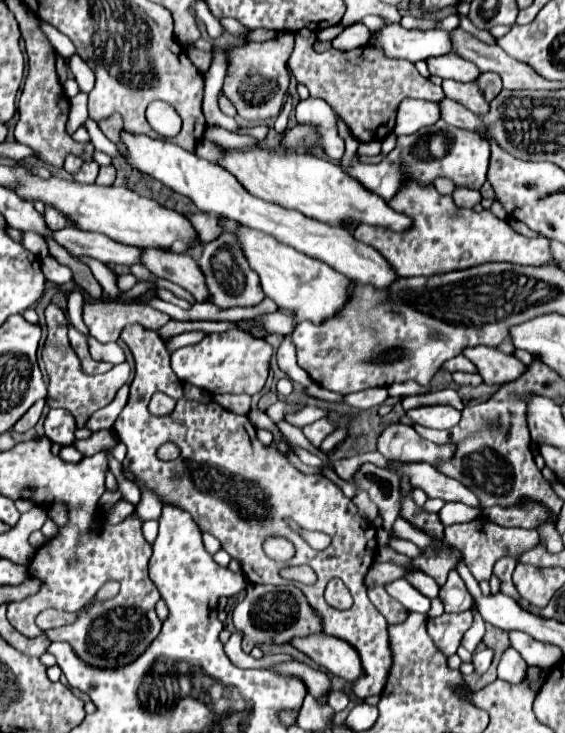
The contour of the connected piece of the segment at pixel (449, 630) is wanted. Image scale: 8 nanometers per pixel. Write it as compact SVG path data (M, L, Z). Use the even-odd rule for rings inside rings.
M469 610L463 614L443 614L427 622L427 632L437 644L437 648L445 656L451 656L457 652L461 638L471 628L471 624L473 624L473 614Z

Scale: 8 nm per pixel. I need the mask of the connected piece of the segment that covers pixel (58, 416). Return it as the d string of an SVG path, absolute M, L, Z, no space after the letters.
M49 410L45 418L45 436L59 446L75 444L75 420L65 410Z

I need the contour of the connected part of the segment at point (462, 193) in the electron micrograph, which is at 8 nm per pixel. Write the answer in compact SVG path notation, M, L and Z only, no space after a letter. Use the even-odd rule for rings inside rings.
M455 188L453 190L453 200L459 208L473 208L475 204L481 202L481 194L479 190L469 190L469 188Z

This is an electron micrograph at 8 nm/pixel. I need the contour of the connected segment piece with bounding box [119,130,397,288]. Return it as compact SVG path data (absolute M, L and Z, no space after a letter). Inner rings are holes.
M121 130L119 140L125 146L123 158L133 170L159 180L163 186L167 186L175 194L187 196L201 212L227 216L247 228L261 230L261 232L277 238L279 242L297 248L299 252L303 252L307 256L323 260L325 264L329 264L337 272L345 274L347 278L357 280L359 284L373 284L377 288L387 288L393 280L397 280L397 274L391 272L391 266L387 264L387 260L383 260L383 256L379 252L375 252L371 246L357 242L353 238L353 234L349 234L347 230L343 230L339 226L323 224L319 220L303 216L301 212L287 210L279 204L251 196L239 184L239 180L231 172L223 170L219 164L207 162L207 160L199 158L195 152L187 152L173 142L153 140L143 134L131 134L127 130Z

